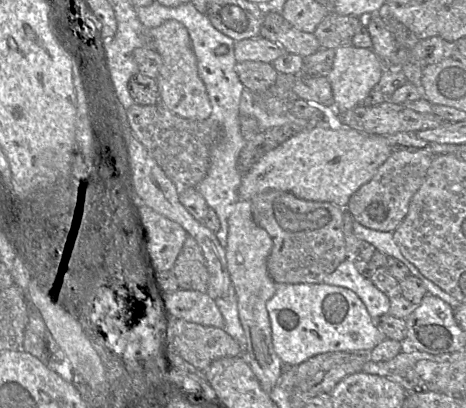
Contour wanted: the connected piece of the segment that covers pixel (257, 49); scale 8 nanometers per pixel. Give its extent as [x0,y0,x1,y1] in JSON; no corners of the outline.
[234,36,287,63]

